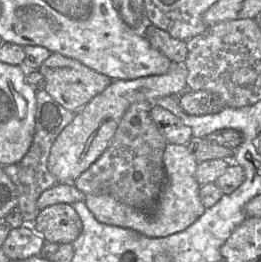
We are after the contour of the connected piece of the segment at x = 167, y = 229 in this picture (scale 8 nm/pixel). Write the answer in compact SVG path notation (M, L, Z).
M167 144L163 154L165 183L152 212L138 210L109 195L85 195L84 203L95 219L103 224L136 231L146 237L162 238L181 232L192 225L206 208L200 199L200 185L195 172L198 162L186 145Z

